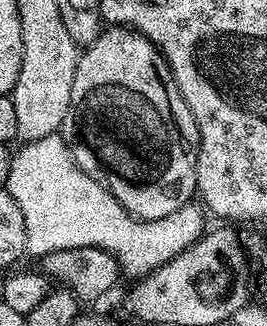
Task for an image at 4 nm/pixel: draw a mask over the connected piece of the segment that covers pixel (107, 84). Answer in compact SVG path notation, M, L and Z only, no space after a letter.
M123 25L105 28L94 39L94 43L87 46L79 54L74 71L74 87L70 87L70 107L66 111L66 119L62 123L59 135L66 143L66 147L78 168L86 175L90 175L90 179L94 179L103 189L110 191L110 195L114 195L114 199L118 199L118 203L122 203L125 211L131 217L137 217L139 221L162 219L193 200L196 193L196 160L200 150L200 136L198 135L196 120L186 103L186 99L182 99L182 95L172 78L170 67L164 62L164 56L161 55L156 46L150 43L150 39L146 39L134 29L129 29Z

